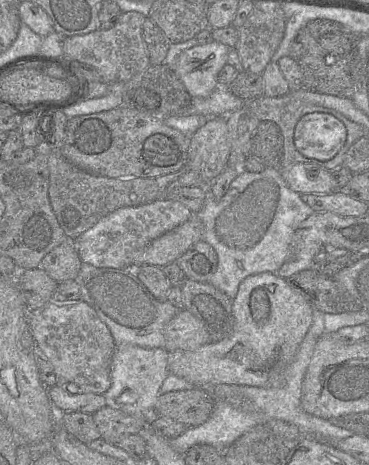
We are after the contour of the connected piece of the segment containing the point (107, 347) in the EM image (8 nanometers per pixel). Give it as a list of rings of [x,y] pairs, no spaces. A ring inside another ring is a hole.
[[[51,301],[33,312],[30,326],[37,347],[53,365],[59,386],[71,394],[103,395],[110,388],[111,361],[117,344],[106,324],[86,302]]]

